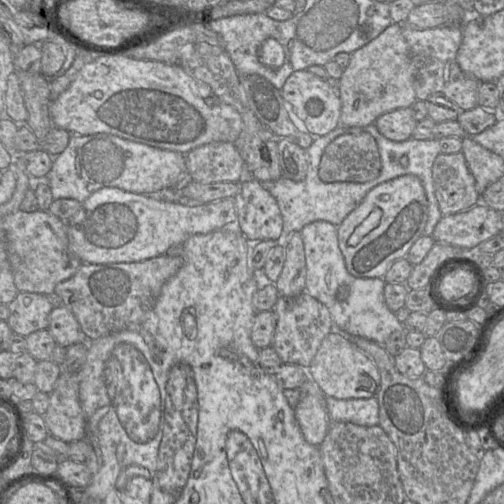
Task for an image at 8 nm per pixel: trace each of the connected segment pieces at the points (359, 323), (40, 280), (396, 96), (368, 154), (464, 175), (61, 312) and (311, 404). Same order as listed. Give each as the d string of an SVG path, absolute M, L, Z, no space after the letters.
M318 220L300 231L306 258L305 292L327 307L335 329L384 345L393 332L404 326L385 303L383 278L357 278L349 273L339 248L337 228L330 222Z
M17 210L6 216L4 231L8 259L19 292L52 294L57 284L72 277L83 264L70 249L64 221L48 211L28 213Z
M392 23L378 37L351 53L350 62L339 79L340 126L366 127L381 115L409 108L418 100L414 89L415 66L402 25Z
M369 133L341 135L325 148L319 177L323 182L365 183L381 172L381 157L375 138Z
M462 152L439 154L432 167L434 190L443 216L480 203L476 182Z
M64 305L53 308L49 315L47 330L57 345L69 347L82 338L79 322L72 311Z
M309 377L300 390L302 396L294 415L305 440L319 447L331 426L326 395Z

